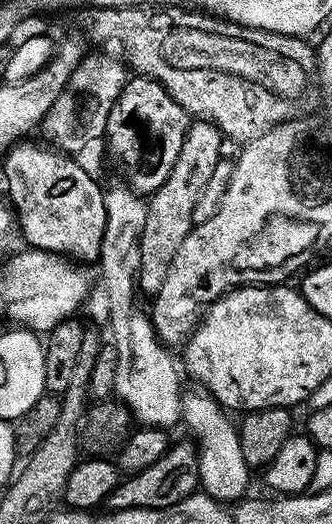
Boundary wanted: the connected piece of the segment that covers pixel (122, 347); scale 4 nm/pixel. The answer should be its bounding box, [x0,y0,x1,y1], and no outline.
[103,186,183,428]

